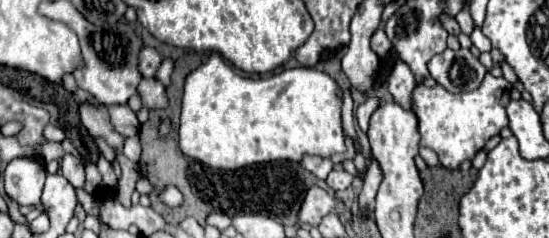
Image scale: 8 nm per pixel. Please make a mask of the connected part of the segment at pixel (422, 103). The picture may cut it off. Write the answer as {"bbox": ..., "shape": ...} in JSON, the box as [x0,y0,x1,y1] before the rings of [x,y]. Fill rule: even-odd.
{"bbox":[413,74,511,168],"shape":[[[491,74],[485,76],[477,90],[465,94],[451,94],[443,86],[417,86],[413,92],[413,112],[419,120],[421,146],[435,150],[445,168],[459,168],[461,162],[473,160],[487,140],[507,126],[505,106],[509,104],[509,92],[511,84],[505,78],[495,78]]]}

